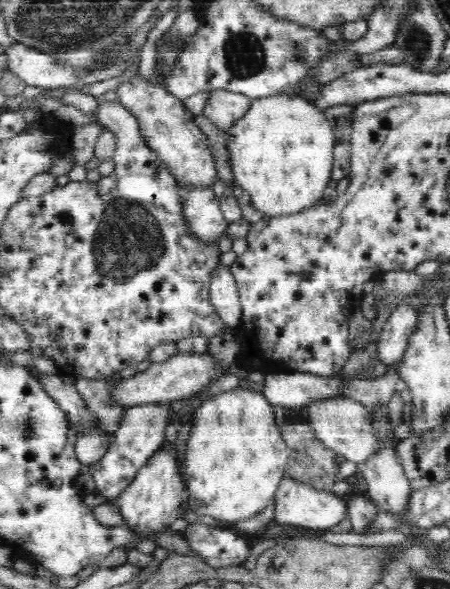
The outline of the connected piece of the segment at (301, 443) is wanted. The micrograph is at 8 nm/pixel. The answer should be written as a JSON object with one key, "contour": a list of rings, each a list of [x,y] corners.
{"contour":[[[309,421],[305,423],[289,423],[280,427],[281,435],[289,450],[289,459],[285,469],[285,477],[294,481],[311,485],[314,489],[333,492],[336,485],[340,465],[335,462],[338,453],[329,449],[323,442],[315,438]]]}

